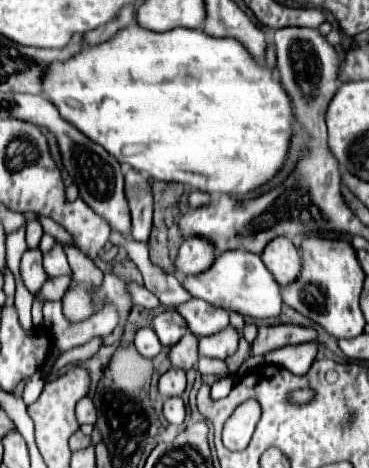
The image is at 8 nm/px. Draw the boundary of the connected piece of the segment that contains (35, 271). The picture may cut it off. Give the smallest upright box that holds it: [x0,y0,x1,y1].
[19,250,47,298]

